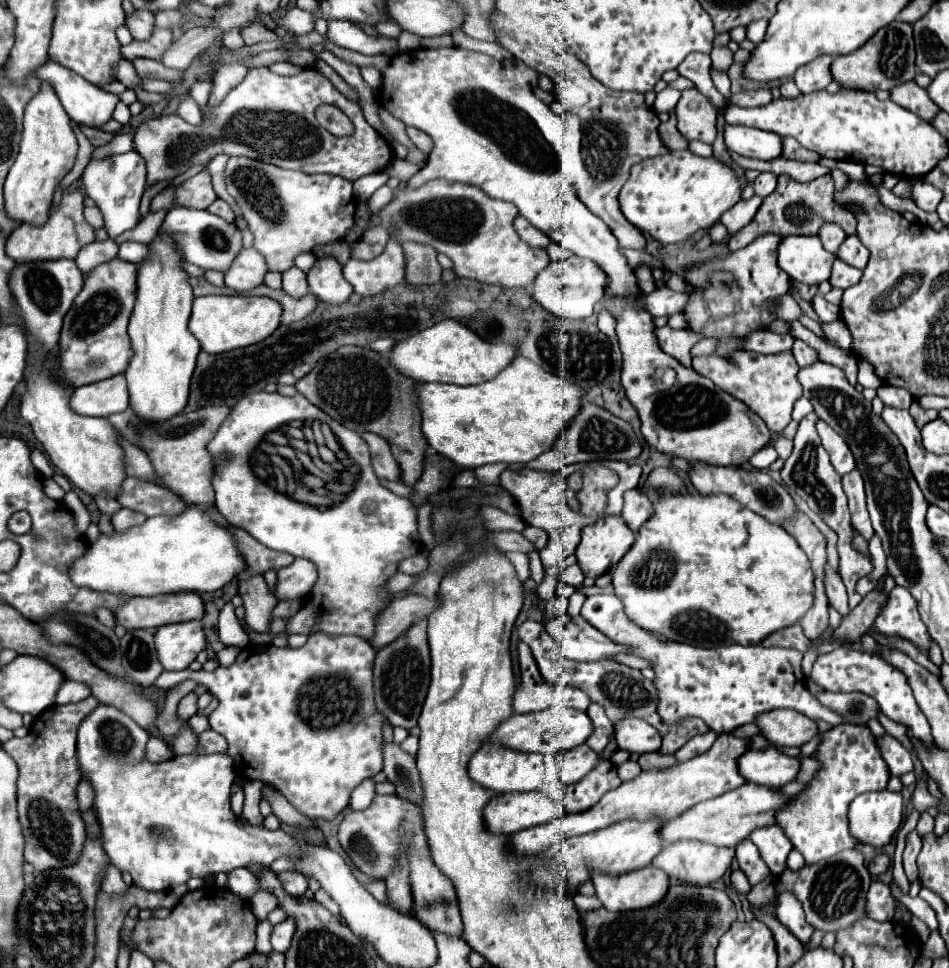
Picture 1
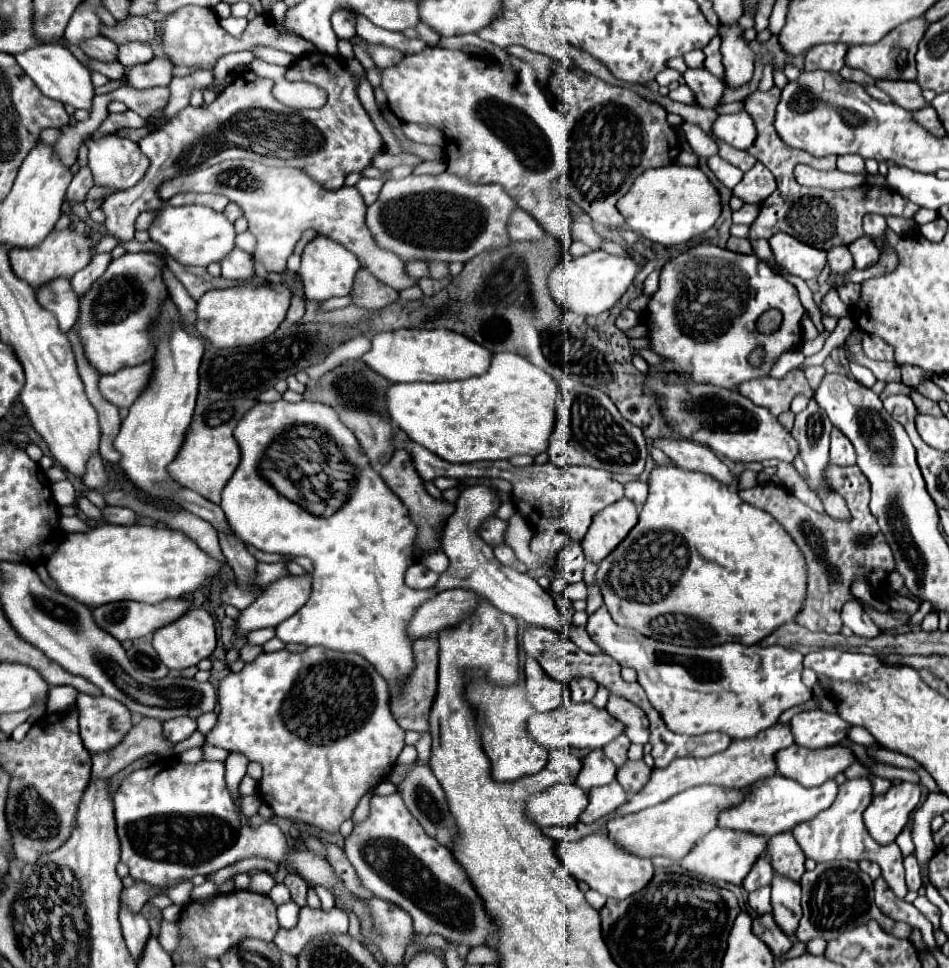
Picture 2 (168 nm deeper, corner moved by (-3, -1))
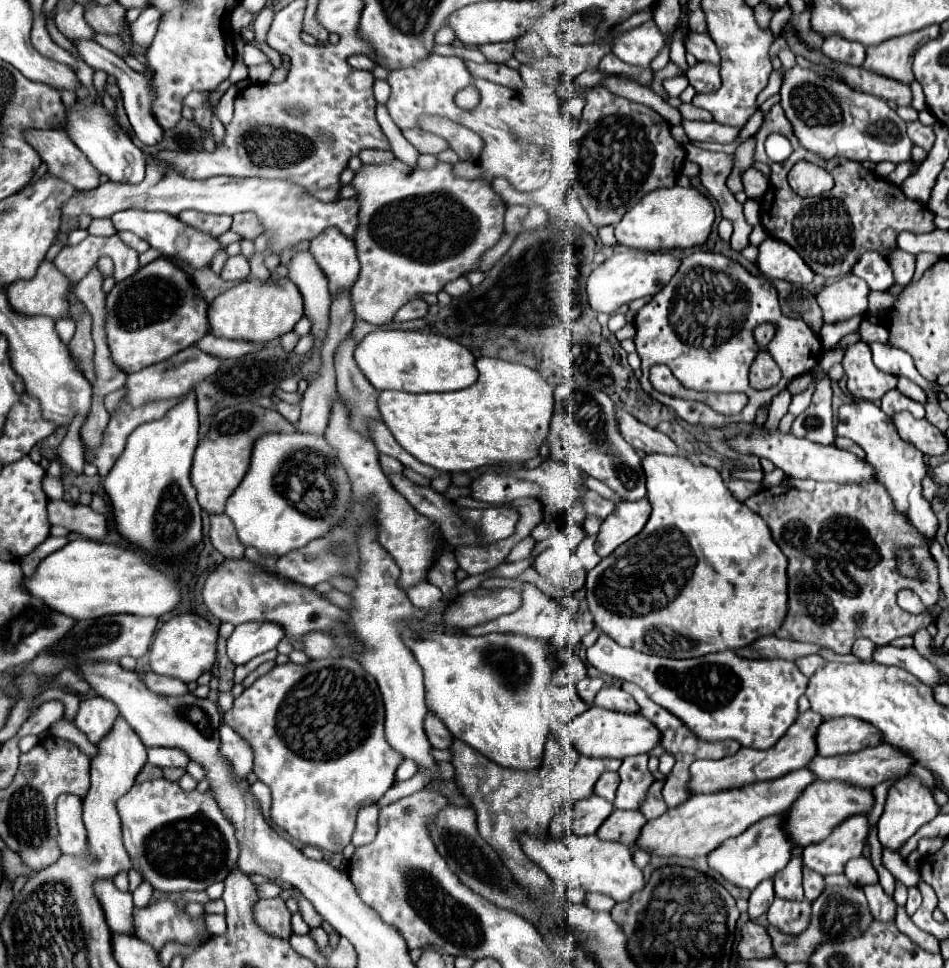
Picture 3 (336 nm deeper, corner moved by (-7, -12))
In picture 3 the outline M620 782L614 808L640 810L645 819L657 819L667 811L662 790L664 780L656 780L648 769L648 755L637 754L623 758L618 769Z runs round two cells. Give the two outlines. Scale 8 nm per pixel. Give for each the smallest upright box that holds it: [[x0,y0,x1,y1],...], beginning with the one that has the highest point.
[[614,754,654,810],[640,780,667,819]]

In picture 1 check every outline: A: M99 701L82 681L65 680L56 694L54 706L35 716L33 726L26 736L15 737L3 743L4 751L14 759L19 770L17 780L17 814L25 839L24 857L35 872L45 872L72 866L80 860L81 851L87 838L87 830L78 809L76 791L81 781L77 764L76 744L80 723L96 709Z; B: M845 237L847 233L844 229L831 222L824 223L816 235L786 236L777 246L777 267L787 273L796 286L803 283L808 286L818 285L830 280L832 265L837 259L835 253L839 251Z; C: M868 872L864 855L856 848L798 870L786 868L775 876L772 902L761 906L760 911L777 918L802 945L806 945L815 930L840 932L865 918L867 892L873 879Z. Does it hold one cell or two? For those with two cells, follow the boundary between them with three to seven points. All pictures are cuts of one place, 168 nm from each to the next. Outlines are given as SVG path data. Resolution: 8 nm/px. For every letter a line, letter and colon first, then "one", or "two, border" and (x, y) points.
A: two, border (90, 695), (76, 702), (55, 704)
B: two, border (818, 234), (817, 236), (823, 248), (834, 254)
C: two, border (777, 917), (777, 898), (784, 891), (790, 892), (801, 905), (805, 920), (814, 930)

